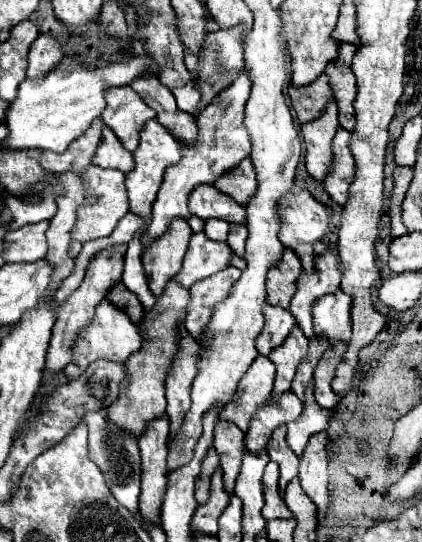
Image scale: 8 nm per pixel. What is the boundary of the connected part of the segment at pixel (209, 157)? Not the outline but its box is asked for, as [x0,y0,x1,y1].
[54,68,252,310]

